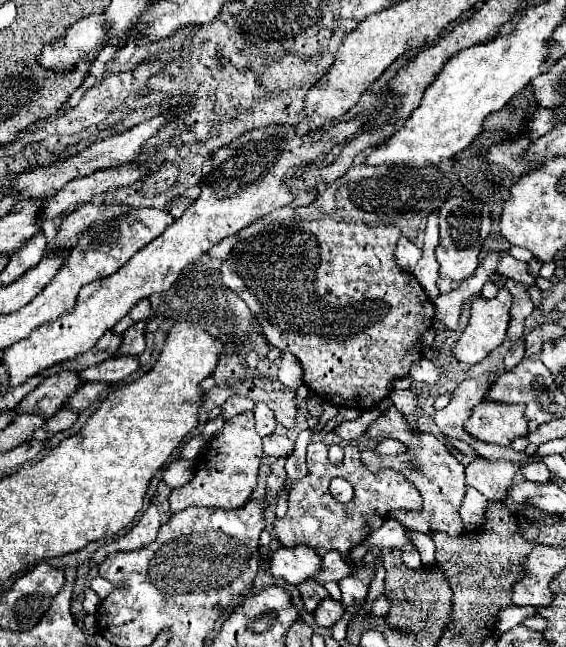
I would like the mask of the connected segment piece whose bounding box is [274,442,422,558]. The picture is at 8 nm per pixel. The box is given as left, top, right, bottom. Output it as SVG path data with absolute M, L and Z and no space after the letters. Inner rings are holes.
M312 442L308 446L306 464L310 474L292 486L286 516L274 520L274 534L280 540L280 544L288 548L304 544L314 548L318 556L324 556L330 550L340 550L342 558L348 558L352 546L356 546L372 530L382 526L390 510L400 510L400 508L420 510L422 508L422 498L418 496L418 490L400 472L384 470L380 474L372 474L360 462L360 452L356 444L348 444L344 452L344 462L340 466L334 466L328 460L328 446L322 442ZM334 476L340 476L354 486L356 496L352 502L340 504L338 500L332 498L328 486Z

